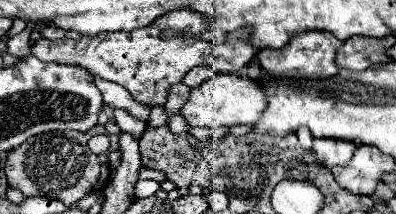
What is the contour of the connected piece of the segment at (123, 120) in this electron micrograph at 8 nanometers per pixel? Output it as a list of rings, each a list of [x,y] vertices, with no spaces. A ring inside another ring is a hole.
[[[115,109],[113,115],[115,115],[115,123],[119,125],[121,131],[127,131],[127,133],[135,135],[135,139],[139,139],[139,137],[143,135],[147,123],[143,123],[143,121],[139,121],[139,119],[135,119],[135,117],[131,117],[131,115],[129,115],[127,111],[123,111],[123,109]]]

